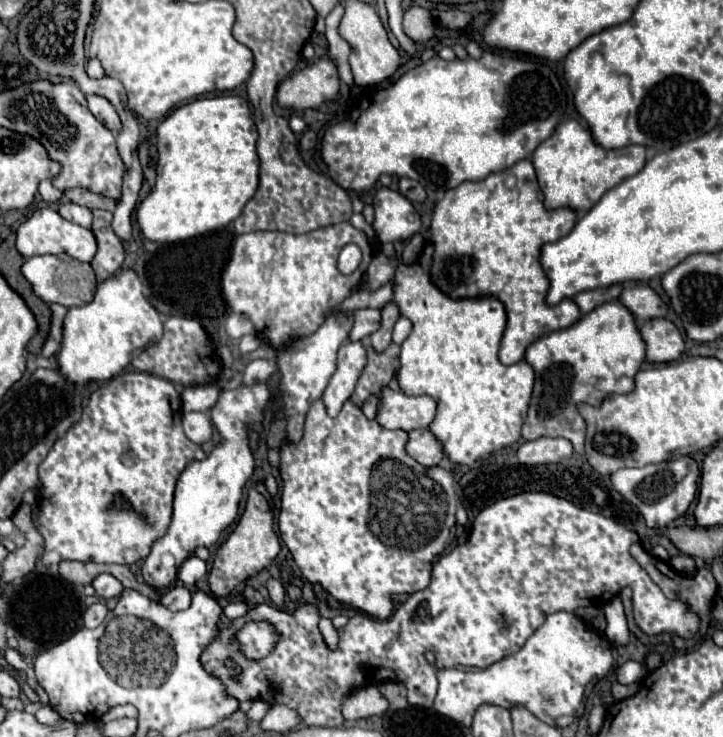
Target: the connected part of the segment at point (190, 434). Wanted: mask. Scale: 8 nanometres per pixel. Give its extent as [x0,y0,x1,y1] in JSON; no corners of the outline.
[183,412,213,444]

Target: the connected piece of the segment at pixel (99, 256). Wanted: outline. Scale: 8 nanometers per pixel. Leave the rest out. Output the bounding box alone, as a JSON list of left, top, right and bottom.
[91,210,125,282]

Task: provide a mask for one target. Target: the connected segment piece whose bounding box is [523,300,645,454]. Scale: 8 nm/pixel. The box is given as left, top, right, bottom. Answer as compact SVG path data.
M615 300L597 306L595 310L591 310L591 314L581 316L573 326L559 332L551 332L535 340L527 348L525 360L533 366L537 378L535 378L533 398L529 404L529 416L525 420L525 424L531 428L523 428L523 438L525 440L535 440L541 436L567 438L573 444L575 452L583 454L585 420L579 416L575 404L585 402L591 406L599 406L599 402L603 402L603 398L609 394L629 394L635 388L633 378L645 360L645 346L635 318L631 318L631 310L627 310L627 306L619 306L619 300Z

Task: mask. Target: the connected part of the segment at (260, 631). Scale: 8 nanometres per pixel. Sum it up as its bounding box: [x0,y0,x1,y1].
[245,622,279,658]

